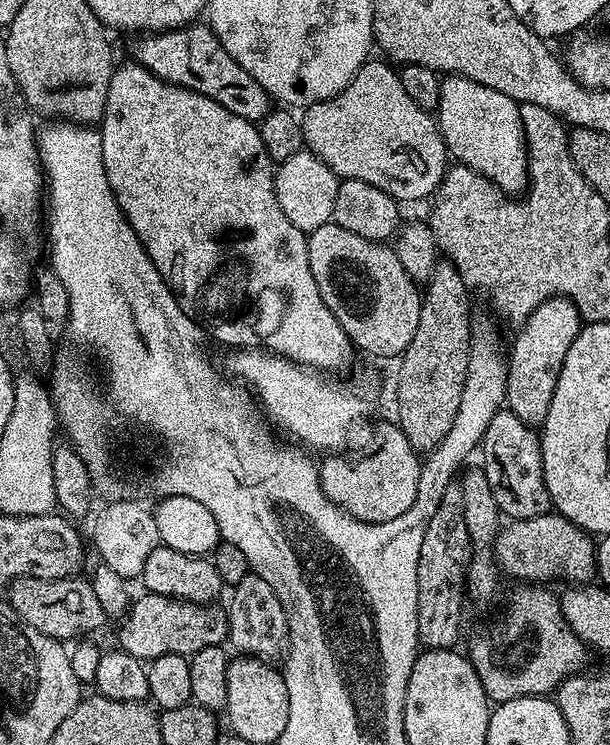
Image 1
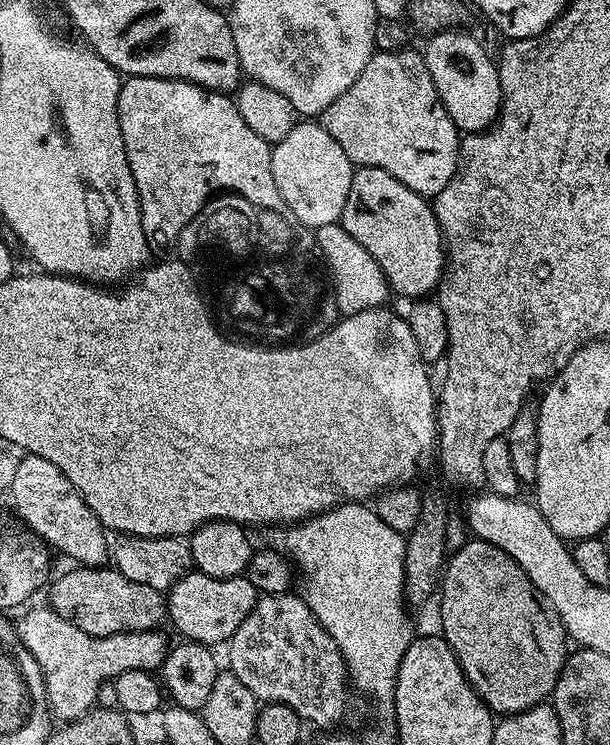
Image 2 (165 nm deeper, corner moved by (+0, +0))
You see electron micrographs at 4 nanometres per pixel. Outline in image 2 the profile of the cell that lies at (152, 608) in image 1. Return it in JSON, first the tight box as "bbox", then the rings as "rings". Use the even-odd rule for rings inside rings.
{"bbox":[18,606,170,722],"rings":[[[50,606],[30,609],[18,620],[18,631],[21,642],[42,670],[49,713],[60,722],[80,719],[96,708],[98,690],[116,680],[118,674],[126,674],[126,670],[155,673],[163,665],[170,647],[170,640],[160,630],[91,636],[86,630],[78,630],[72,620],[62,618]]]}

